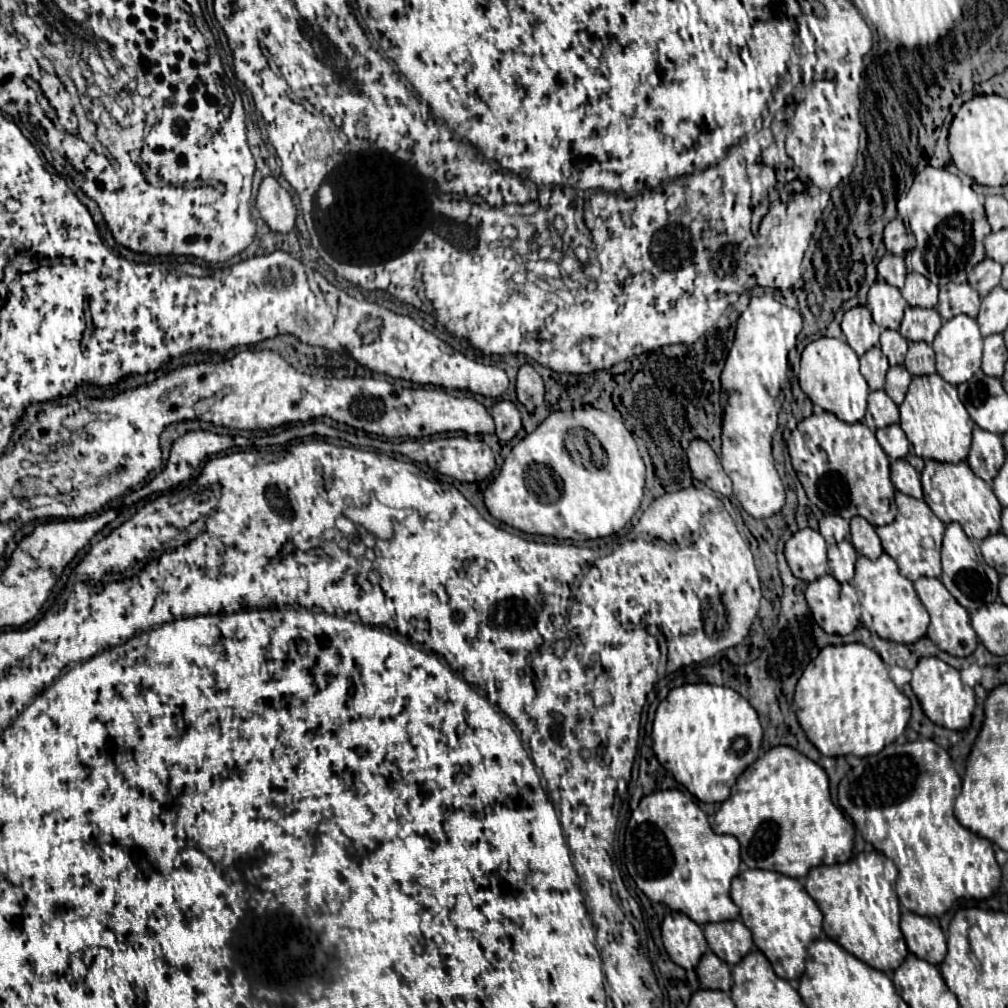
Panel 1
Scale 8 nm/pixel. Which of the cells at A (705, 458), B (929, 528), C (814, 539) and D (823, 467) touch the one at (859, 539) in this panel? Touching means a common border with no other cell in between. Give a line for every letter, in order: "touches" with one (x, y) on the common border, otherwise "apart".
A: apart
B: touches (879, 539)
C: apart
D: touches (865, 519)

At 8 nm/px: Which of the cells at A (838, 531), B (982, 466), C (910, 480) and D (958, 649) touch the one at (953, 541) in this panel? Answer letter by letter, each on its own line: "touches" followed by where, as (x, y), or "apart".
A: apart
B: apart
C: apart
D: touches (953, 595)

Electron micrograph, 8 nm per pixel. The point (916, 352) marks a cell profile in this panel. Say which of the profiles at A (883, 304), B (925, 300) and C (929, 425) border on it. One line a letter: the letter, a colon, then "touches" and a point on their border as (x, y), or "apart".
A: apart
B: apart
C: touches (924, 375)

